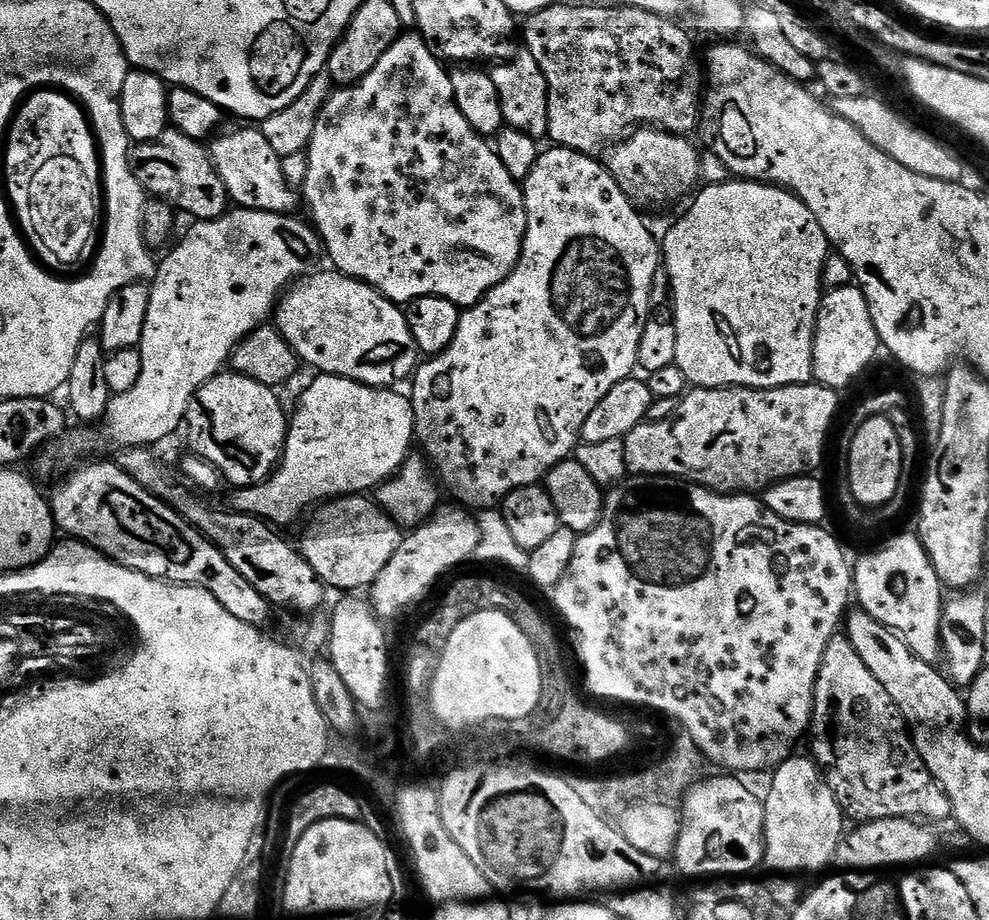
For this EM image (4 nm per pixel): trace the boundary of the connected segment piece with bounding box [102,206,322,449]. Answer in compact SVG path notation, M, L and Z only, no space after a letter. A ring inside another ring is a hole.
M233 207L224 215L214 218L213 220L198 220L191 226L192 229L181 238L177 239L171 245L168 257L163 261L159 261L155 276L150 281L150 310L146 310L146 326L142 326L142 338L140 339L140 357L142 358L142 374L138 374L138 382L134 382L134 386L130 386L130 390L125 392L117 392L109 399L106 408L106 414L102 421L104 427L104 436L110 443L116 444L117 449L122 448L146 448L149 446L157 446L163 442L167 436L172 436L176 431L181 431L184 424L184 416L188 412L188 407L193 398L198 394L198 390L206 382L210 382L210 378L220 375L225 371L226 365L232 359L232 351L246 339L251 332L265 327L273 319L276 311L277 303L281 296L296 283L297 280L303 280L304 277L312 275L317 271L316 264L322 260L322 241L316 235L316 229L311 223L299 220L299 215L285 214L283 212L263 212L262 210L254 210L253 208Z

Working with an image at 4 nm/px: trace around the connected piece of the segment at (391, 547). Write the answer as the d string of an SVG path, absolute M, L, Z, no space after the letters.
M357 494L341 496L319 505L311 513L312 521L300 536L300 553L329 589L341 588L344 594L359 593L356 592L359 588L371 589L386 562L394 558L394 550L398 550L402 539L401 525L379 503L372 501L371 504L368 499L367 495Z

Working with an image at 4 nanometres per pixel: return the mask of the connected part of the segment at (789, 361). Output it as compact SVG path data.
M729 178L722 184L704 184L691 197L690 203L688 213L665 234L664 240L662 236L662 268L668 273L672 300L670 312L676 321L678 334L676 365L682 374L686 374L689 385L698 388L781 388L813 383L814 334L824 288L824 267L830 254L830 245L822 226L818 226L818 218L814 218L796 193L789 192L787 188L743 178Z

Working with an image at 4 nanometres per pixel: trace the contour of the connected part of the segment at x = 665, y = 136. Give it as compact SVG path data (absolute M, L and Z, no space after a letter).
M641 126L624 137L607 153L606 167L614 182L638 210L664 208L680 199L691 197L701 183L701 153L688 136L676 136L660 128Z

